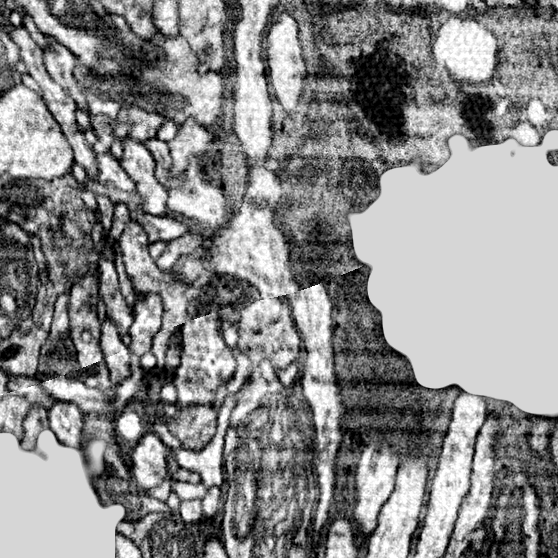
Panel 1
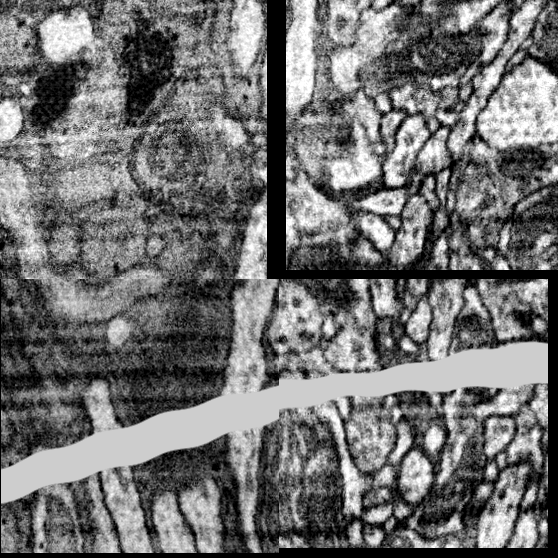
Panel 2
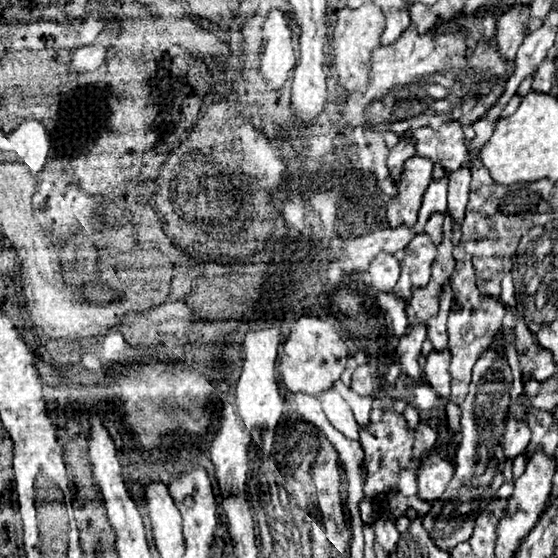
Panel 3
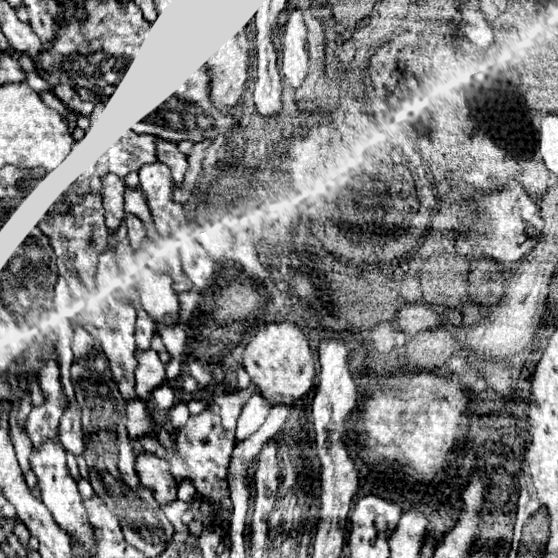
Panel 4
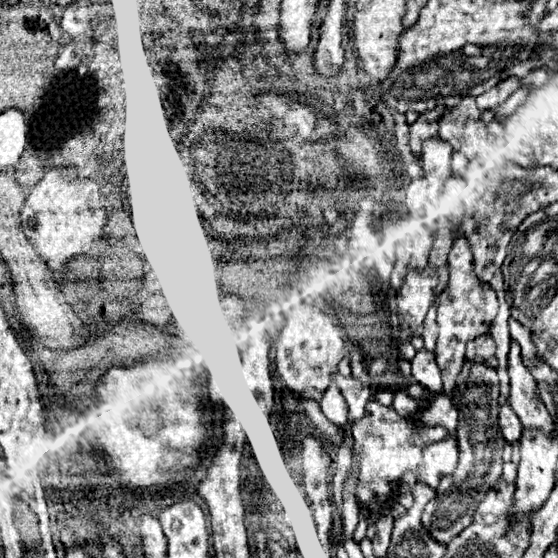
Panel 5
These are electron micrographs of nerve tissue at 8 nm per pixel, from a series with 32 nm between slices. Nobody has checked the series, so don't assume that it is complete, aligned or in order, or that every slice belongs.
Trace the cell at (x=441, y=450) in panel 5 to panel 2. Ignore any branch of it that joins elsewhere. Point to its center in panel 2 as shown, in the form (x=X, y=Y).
(x=415, y=477)

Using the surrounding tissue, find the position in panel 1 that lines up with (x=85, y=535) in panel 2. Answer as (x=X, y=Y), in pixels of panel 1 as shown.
(x=487, y=519)

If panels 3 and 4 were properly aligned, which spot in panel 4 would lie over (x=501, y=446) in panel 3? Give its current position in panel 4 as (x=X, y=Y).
(x=88, y=445)

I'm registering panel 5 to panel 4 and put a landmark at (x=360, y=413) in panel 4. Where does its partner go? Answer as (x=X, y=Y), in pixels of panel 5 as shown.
(x=202, y=410)

